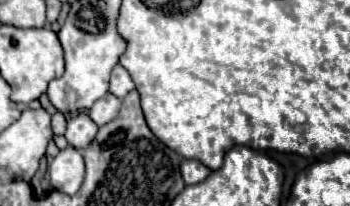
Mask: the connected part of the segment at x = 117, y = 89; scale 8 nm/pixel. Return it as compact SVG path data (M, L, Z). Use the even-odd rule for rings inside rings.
M117 64L117 66L113 68L113 72L111 72L109 92L111 92L113 96L117 96L117 98L125 98L127 92L131 92L133 88L135 88L135 84L133 84L131 76L127 74L127 70L125 70L121 64Z

